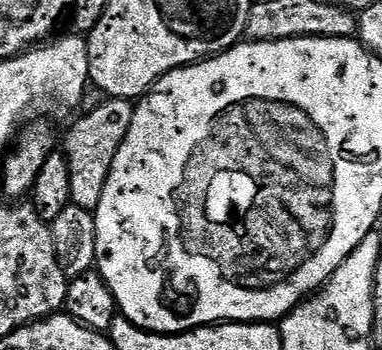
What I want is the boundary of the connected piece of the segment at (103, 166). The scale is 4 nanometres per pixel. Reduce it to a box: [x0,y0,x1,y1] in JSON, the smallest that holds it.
[63,98,134,204]

